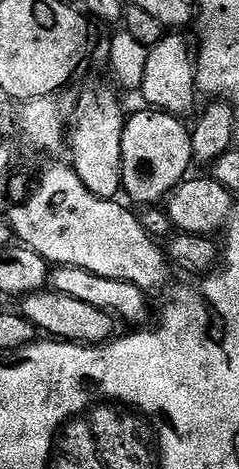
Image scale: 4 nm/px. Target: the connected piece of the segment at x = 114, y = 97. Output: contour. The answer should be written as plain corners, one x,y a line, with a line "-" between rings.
95,81
87,85
79,93
75,101
75,110
69,113
69,128
65,133
65,145
71,148
69,164
76,175
97,195
106,201
116,200
123,188
123,172
121,171
121,135
125,112
119,102
120,94
114,88

